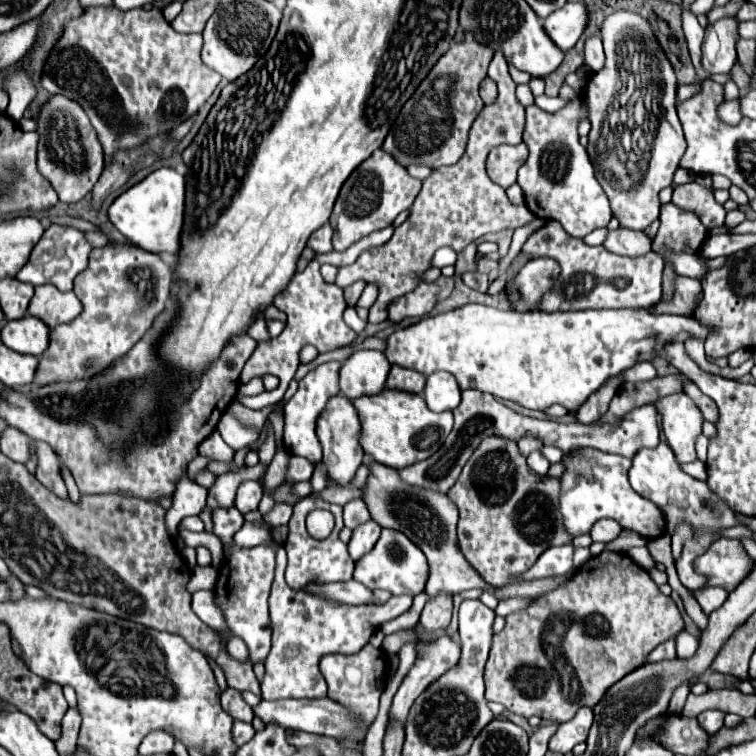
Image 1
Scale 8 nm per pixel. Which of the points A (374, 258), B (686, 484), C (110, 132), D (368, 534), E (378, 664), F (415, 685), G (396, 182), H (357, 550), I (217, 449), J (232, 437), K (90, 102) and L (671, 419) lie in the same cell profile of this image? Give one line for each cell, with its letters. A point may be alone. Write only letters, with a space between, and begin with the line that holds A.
A
B
C K
D H
E
F
G
I
J
L

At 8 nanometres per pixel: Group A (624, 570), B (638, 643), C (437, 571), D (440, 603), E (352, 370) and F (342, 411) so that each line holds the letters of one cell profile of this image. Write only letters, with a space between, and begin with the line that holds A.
A B
C
D
E
F

